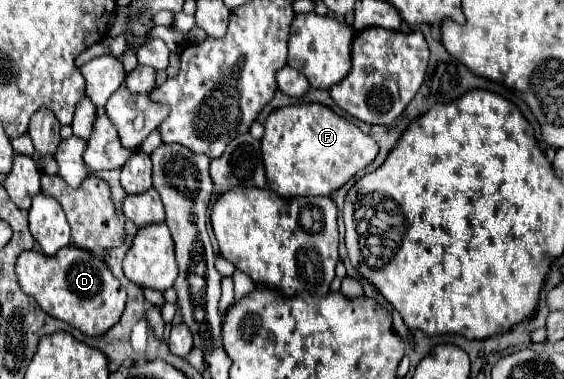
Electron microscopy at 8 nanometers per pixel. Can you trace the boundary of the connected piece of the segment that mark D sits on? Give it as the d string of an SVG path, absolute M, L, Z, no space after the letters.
M72 245L60 249L54 257L44 255L40 249L22 251L16 261L16 277L22 291L34 297L48 315L74 325L86 335L104 335L120 321L126 305L126 291L108 271L108 265Z

